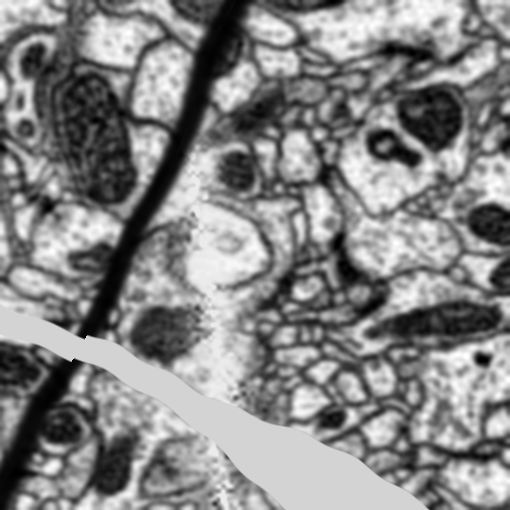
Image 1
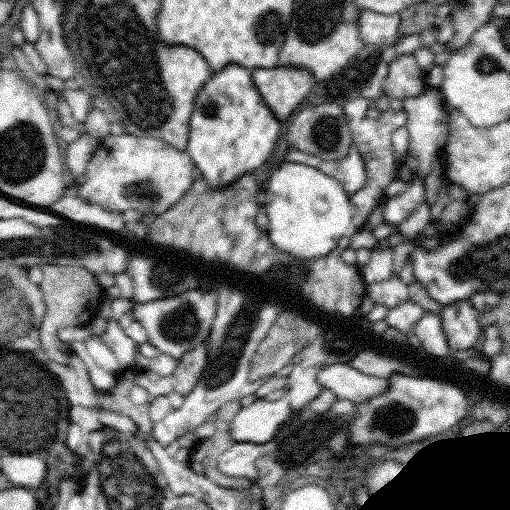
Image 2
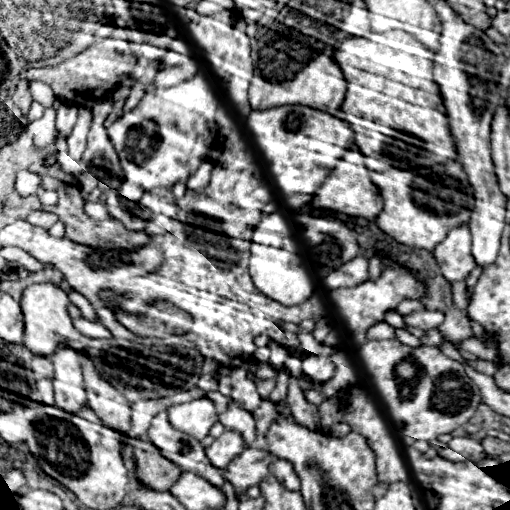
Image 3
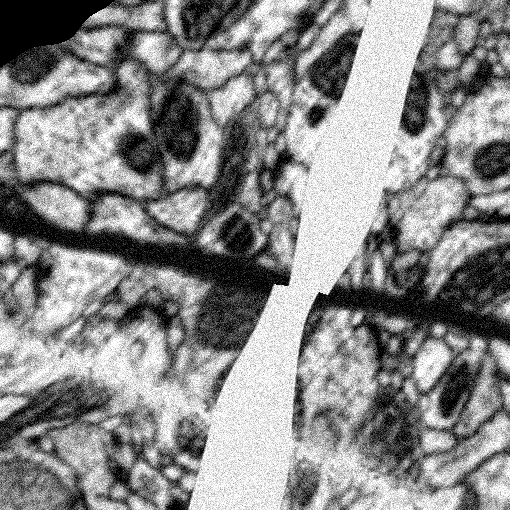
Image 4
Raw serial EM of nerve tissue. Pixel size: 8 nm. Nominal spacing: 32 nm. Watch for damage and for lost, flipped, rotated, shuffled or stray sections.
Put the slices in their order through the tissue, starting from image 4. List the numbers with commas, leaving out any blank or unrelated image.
4, 2, 1, 3

